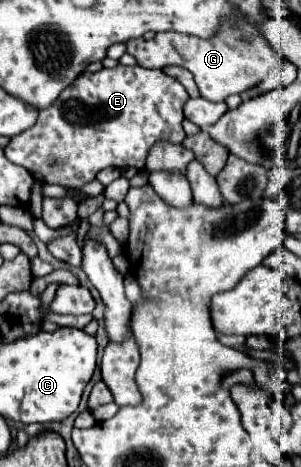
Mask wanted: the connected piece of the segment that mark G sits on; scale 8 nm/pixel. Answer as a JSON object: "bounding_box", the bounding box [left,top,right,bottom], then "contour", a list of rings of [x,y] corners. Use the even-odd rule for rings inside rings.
{"bounding_box":[126,23,278,101],"contour":[[[242,23],[242,27],[226,27],[214,39],[198,39],[196,35],[178,35],[176,31],[158,33],[154,39],[128,39],[126,51],[136,57],[138,65],[148,69],[164,69],[168,65],[186,67],[200,89],[200,95],[210,101],[224,101],[228,95],[242,93],[260,83],[268,71],[278,65],[276,51],[258,35],[258,27]]]}

